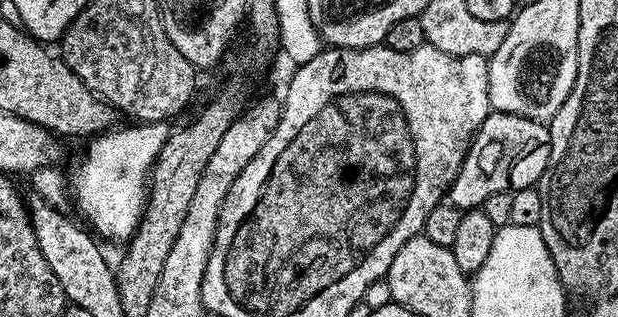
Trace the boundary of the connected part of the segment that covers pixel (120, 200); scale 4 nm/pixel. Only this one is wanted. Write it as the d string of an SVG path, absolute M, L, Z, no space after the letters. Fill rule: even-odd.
M138 122L129 126L133 127L118 126L92 136L88 140L89 148L85 156L78 161L73 171L73 181L71 177L72 202L77 202L78 213L102 240L128 241L137 230L137 223L141 220L141 212L145 210L147 202L147 184L153 162L171 134L164 122Z

